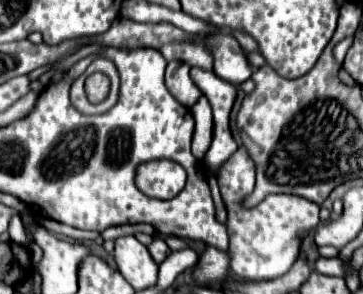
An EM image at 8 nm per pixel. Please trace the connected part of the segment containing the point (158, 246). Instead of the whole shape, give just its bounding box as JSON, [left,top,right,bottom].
[148,237,172,261]

